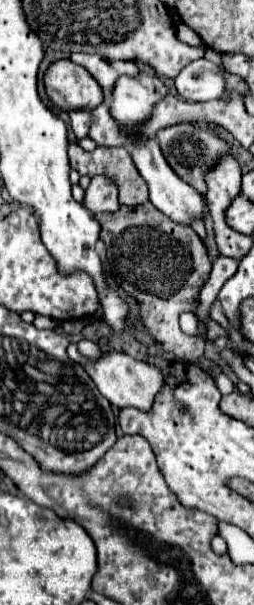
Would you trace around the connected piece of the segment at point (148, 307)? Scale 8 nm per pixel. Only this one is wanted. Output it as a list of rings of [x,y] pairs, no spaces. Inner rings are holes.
[[[146,202],[142,206],[134,206],[134,208],[122,206],[116,212],[104,212],[104,214],[94,214],[94,216],[102,228],[100,238],[106,242],[108,264],[112,258],[112,272],[114,272],[112,276],[114,276],[116,284],[138,302],[140,320],[142,320],[144,328],[148,328],[148,334],[160,344],[160,348],[164,352],[172,354],[172,358],[176,358],[178,362],[192,360],[194,364],[198,364],[198,360],[204,356],[206,340],[182,334],[182,330],[178,326],[178,318],[182,312],[196,312],[200,288],[206,284],[206,280],[210,276],[212,264],[208,260],[204,242],[198,238],[198,234],[192,228],[184,228],[184,226],[174,224],[170,218],[166,218],[150,202]]]

